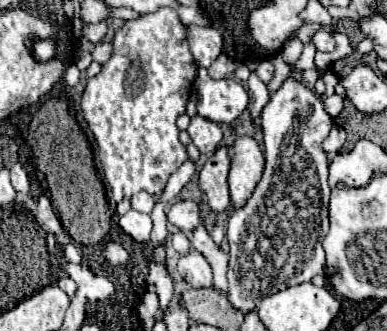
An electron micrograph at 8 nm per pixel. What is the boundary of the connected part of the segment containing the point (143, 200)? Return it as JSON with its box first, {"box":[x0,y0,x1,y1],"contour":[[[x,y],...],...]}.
{"box":[131,192,155,214],"contour":[[[139,192],[139,194],[135,194],[135,196],[131,198],[131,208],[135,208],[137,212],[151,214],[153,206],[155,206],[155,200],[153,200],[153,196],[147,194],[147,192]]]}

